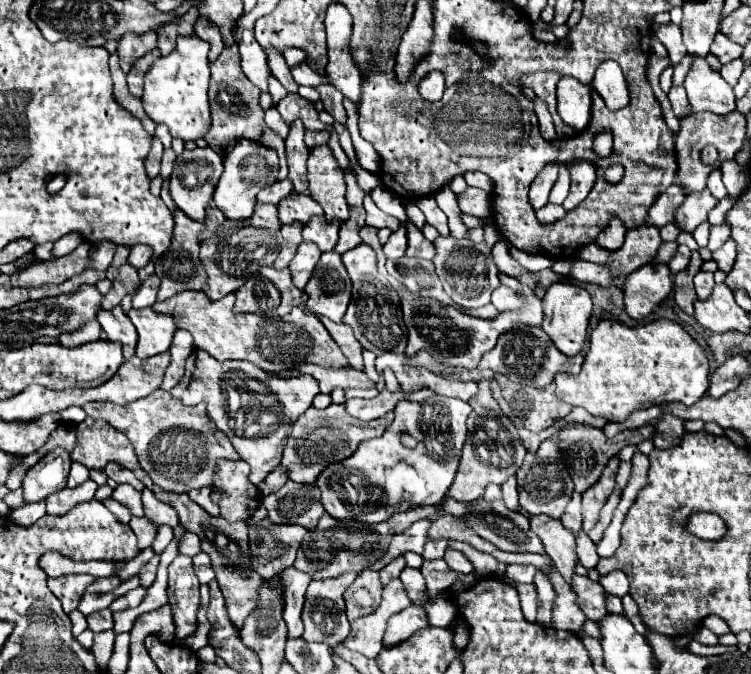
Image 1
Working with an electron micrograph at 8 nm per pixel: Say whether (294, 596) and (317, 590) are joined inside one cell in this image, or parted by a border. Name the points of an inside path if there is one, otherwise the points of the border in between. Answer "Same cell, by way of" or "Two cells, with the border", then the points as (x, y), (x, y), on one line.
Two cells, with the border (303, 638), (305, 629), (301, 618), (301, 612), (305, 601), (305, 594), (308, 585), (311, 583), (311, 580)

